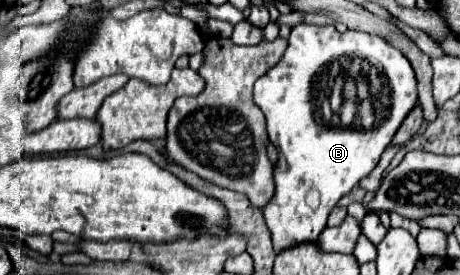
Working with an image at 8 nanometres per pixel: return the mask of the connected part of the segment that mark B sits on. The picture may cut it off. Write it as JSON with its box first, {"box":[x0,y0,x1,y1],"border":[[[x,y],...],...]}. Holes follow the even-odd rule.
{"box":[254,22,418,252],"border":[[[300,22],[292,28],[282,60],[256,80],[254,102],[264,112],[268,136],[278,150],[274,166],[276,190],[262,212],[272,232],[274,250],[280,252],[294,242],[318,240],[338,200],[376,168],[380,154],[418,102],[418,90],[408,58],[380,36],[356,30],[338,32],[332,24],[316,26]],[[348,56],[358,56],[372,64],[366,62],[366,74],[360,74],[366,82],[376,80],[376,68],[380,68],[384,76],[384,96],[380,96],[380,108],[384,108],[384,112],[382,116],[374,116],[374,122],[366,128],[342,128],[340,108],[334,104],[334,70],[344,70],[342,62],[352,62]]]}

